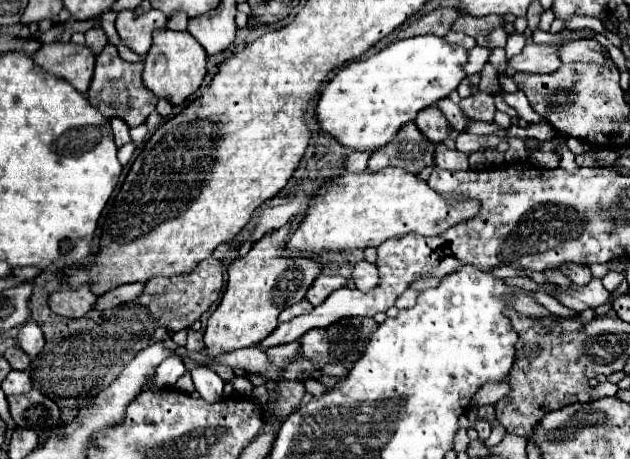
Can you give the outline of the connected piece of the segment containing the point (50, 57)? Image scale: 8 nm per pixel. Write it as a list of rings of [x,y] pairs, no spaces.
[[[46,44],[34,54],[34,62],[46,72],[68,80],[80,94],[88,92],[94,74],[94,54],[86,46],[68,44]]]

